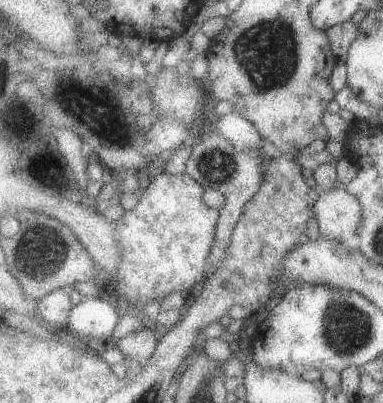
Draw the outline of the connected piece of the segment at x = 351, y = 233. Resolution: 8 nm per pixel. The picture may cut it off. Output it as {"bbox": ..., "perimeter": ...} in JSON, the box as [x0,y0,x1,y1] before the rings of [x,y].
{"bbox":[315,188,364,242],"perimeter":[[[343,188],[323,191],[315,210],[323,237],[356,242],[364,223],[364,206],[359,197]]]}

